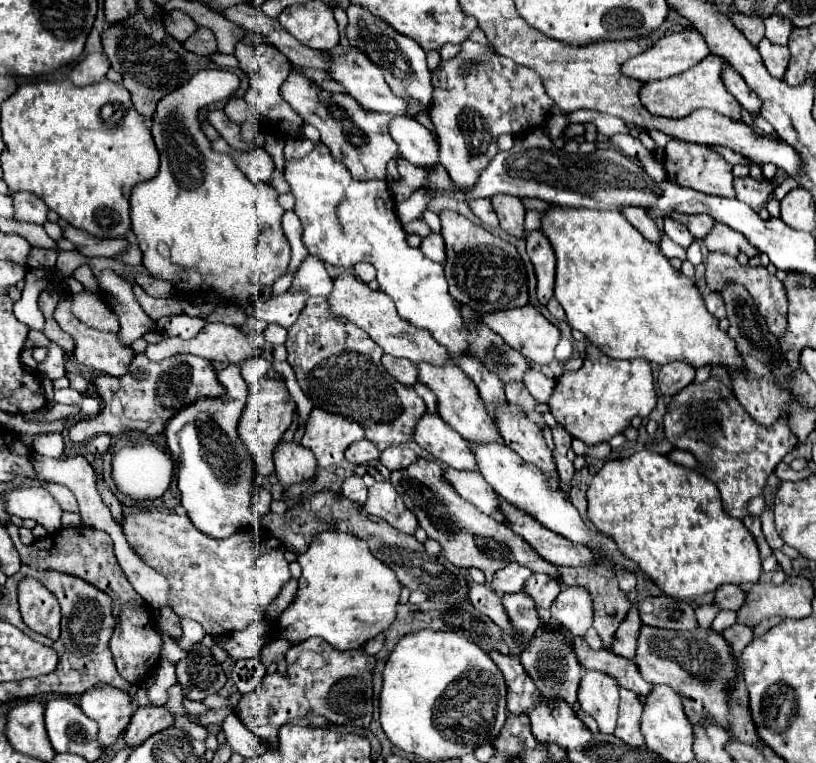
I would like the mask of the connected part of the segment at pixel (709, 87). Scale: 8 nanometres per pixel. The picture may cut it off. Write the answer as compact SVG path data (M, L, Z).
M708 55L706 59L702 59L698 65L694 65L692 69L688 69L684 73L666 77L662 81L646 83L640 91L640 101L652 115L670 117L670 119L680 119L680 117L690 115L694 109L706 107L706 109L718 111L730 119L742 121L740 107L734 107L734 97L726 91L726 87L722 85L722 79L720 79L720 71L722 71L724 63L726 61L722 61L720 57Z

